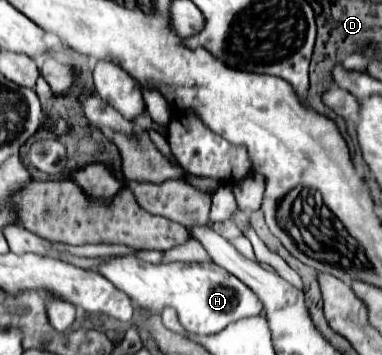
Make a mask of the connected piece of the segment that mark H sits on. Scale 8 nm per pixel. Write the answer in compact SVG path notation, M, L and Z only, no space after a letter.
M110 256L96 269L118 290L126 292L136 306L146 306L152 312L162 312L164 306L172 306L178 312L178 320L188 334L208 336L224 330L228 324L256 316L262 310L258 296L238 278L222 270L218 264L150 264L133 256Z

